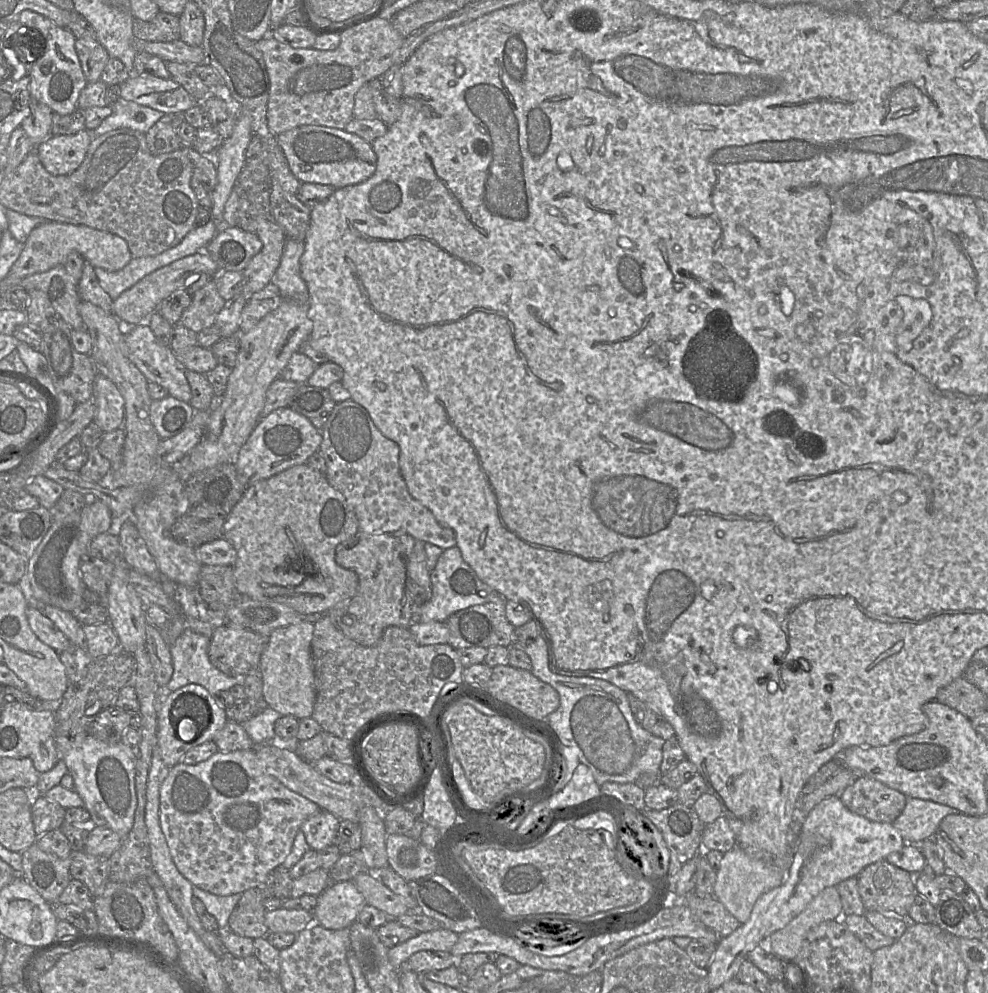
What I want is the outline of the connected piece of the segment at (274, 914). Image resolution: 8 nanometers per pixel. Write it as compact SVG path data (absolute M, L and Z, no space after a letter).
M281 907L273 911L267 911L265 914L265 924L269 932L298 934L314 922L313 913L304 909L286 909Z

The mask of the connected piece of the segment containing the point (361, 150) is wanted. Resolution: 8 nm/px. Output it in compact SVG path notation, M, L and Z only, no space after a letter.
M303 125L277 135L292 173L303 183L320 183L342 188L361 183L376 171L377 155L372 145L345 129L321 125Z

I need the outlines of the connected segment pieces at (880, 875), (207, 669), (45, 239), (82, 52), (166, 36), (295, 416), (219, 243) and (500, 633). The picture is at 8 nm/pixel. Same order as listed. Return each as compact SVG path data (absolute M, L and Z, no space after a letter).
M885 859L866 866L857 876L865 910L906 918L917 894L914 878Z
M188 626L176 640L170 644L174 670L165 688L166 691L175 691L188 684L199 684L215 696L220 691L229 690L231 687L238 684L244 684L245 675L228 676L210 662L208 657L209 644L209 637L195 632Z
M44 221L30 232L20 256L7 276L24 278L46 272L55 266L64 265L65 259L72 251L79 252L93 267L100 267L110 272L122 269L133 258L126 240L119 235L86 225Z
M77 38L75 50L87 82L100 80L110 56L97 39Z
M159 11L149 21L135 19L132 30L136 39L151 42L172 42L180 38L179 16Z
M289 406L278 408L259 420L241 447L234 464L242 484L248 487L292 466L306 464L310 456L318 451L321 441L321 431L308 418Z
M223 226L204 251L217 263L219 272L243 271L262 247L263 242L256 233L237 226Z
M498 596L491 602L471 606L451 615L445 622L449 628L448 644L454 649L492 646L509 647L514 641L515 627L506 617L507 600Z

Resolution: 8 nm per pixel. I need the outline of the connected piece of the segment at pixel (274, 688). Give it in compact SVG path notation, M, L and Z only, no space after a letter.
M301 621L276 628L268 636L261 654L259 670L263 680L263 699L268 706L283 715L298 719L311 717L316 700L316 677L312 657L314 623Z

